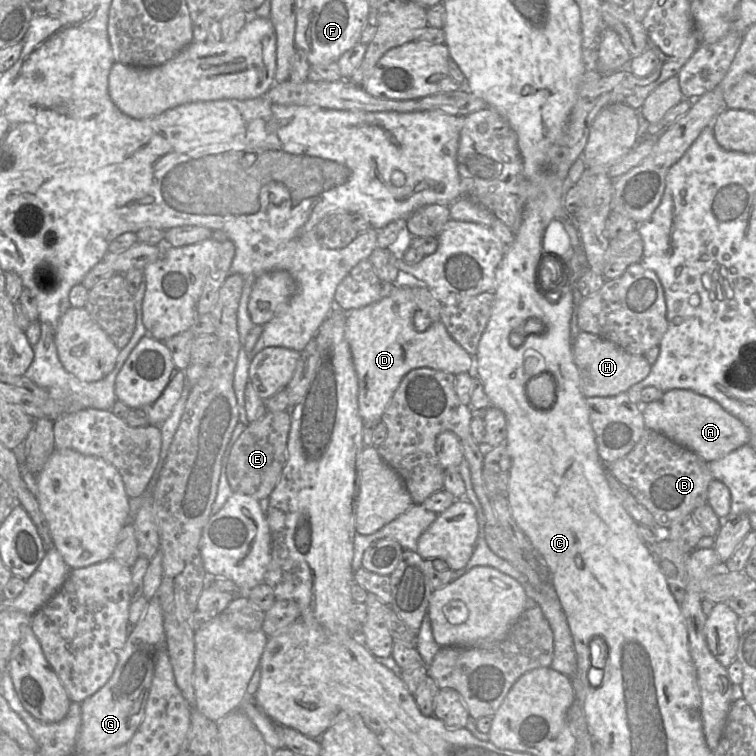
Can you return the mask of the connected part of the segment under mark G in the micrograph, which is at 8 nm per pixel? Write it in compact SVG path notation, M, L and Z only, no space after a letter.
M157 598L148 605L139 621L131 626L118 663L109 681L95 694L81 702L81 727L75 751L100 754L127 745L141 724L155 666L165 648L164 616Z

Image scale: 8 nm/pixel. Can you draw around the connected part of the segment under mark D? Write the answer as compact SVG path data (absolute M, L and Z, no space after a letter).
M395 285L392 292L378 302L360 309L346 312L345 338L349 344L354 368L358 378L358 408L364 423L379 423L382 415L398 389L402 379L411 370L432 368L458 375L473 372L475 359L448 333L442 322L433 321L423 332L414 326L414 315L418 311L410 286Z

